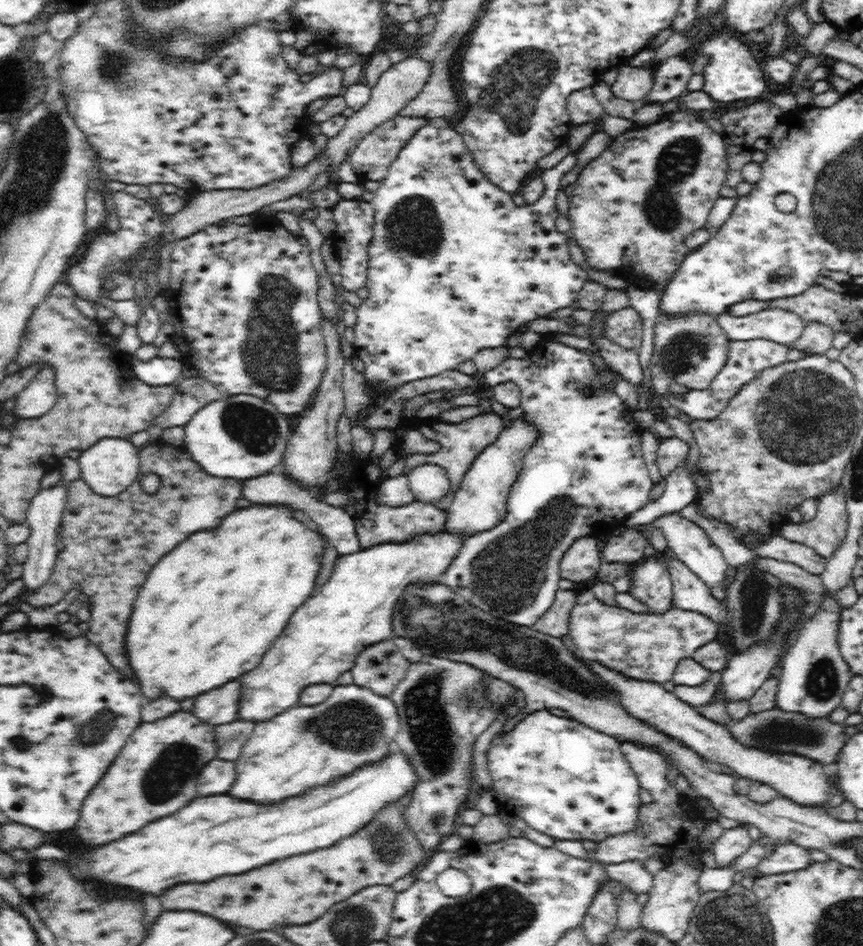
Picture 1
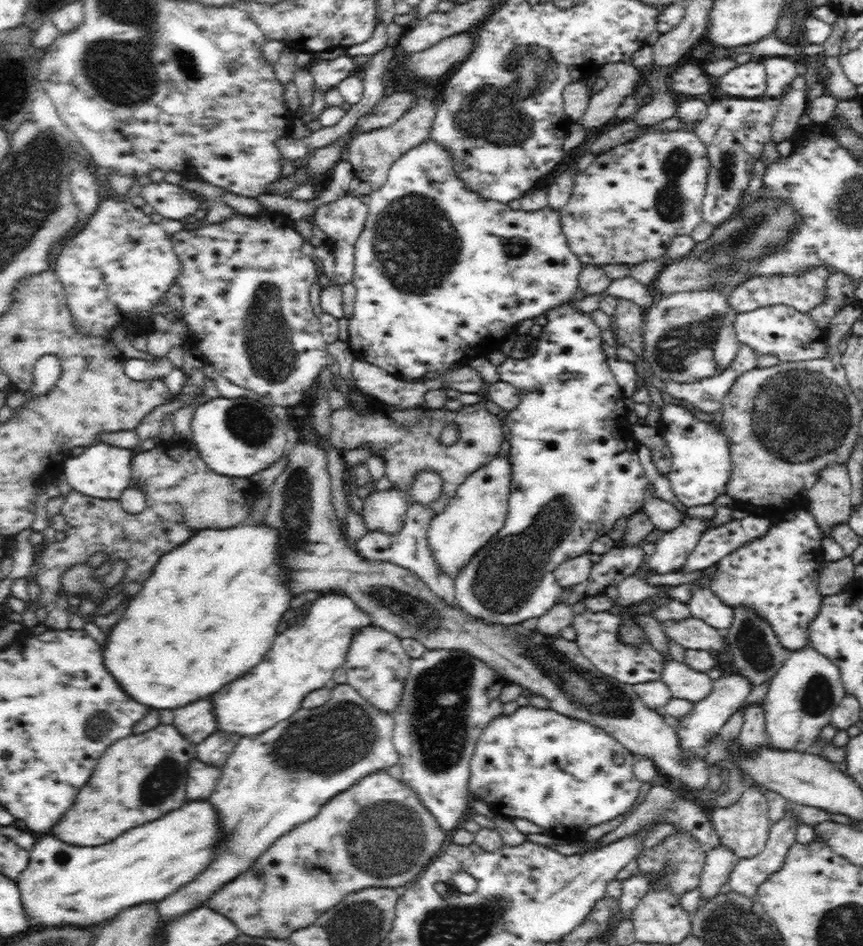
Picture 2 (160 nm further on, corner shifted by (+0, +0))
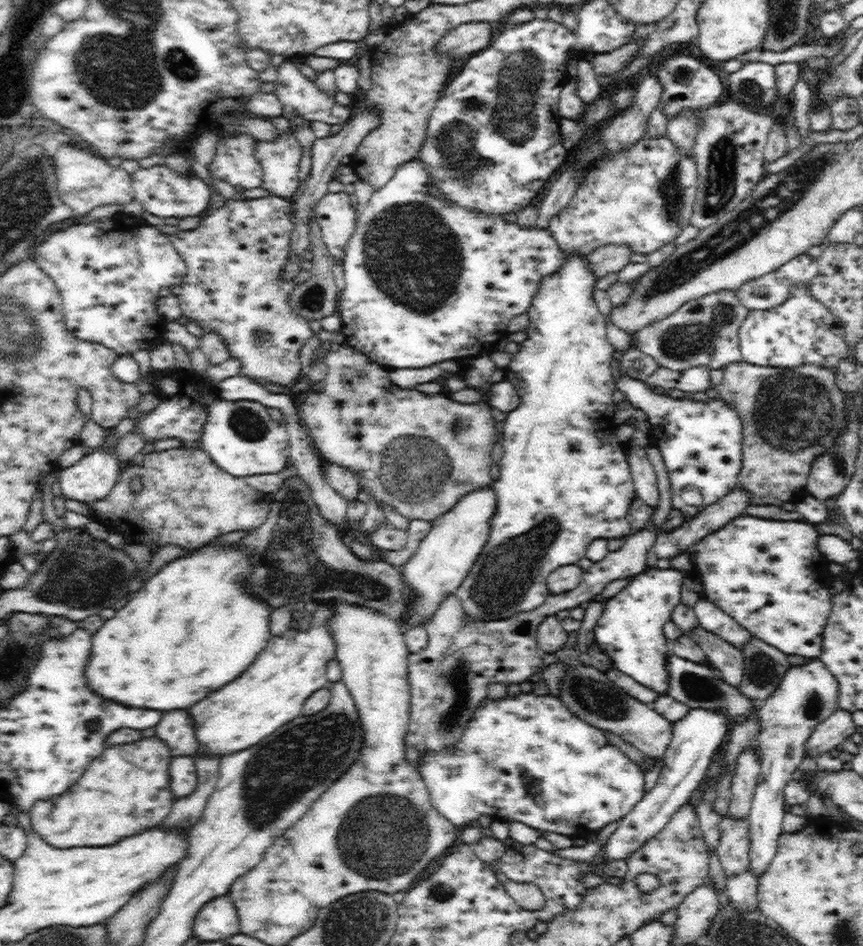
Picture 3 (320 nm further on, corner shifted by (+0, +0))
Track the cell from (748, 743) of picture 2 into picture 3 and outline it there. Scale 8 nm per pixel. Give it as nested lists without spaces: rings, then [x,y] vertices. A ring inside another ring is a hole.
[[[756,747],[746,749],[738,756],[738,763],[731,782],[732,796],[727,816],[731,816],[731,818],[735,818],[736,820],[747,820],[752,806],[753,796],[758,786],[756,778],[761,774],[760,764],[761,759],[756,755]]]

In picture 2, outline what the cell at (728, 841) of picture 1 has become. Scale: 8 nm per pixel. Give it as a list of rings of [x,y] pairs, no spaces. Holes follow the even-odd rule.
[[[719,844],[716,848],[706,848],[706,864],[701,874],[701,881],[699,884],[699,891],[701,892],[703,903],[704,899],[712,898],[720,892],[720,888],[729,882],[729,874],[732,872],[734,865],[740,860],[729,848]]]

